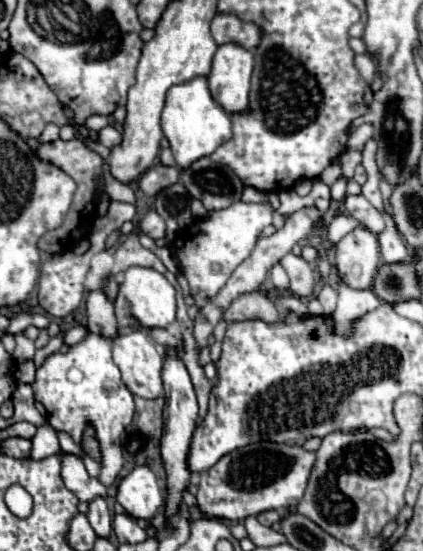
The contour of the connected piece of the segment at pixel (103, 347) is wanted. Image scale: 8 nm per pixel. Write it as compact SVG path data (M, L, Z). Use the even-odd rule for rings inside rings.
M88 334L82 342L70 346L66 354L50 354L42 366L36 368L36 380L32 384L34 400L46 410L46 418L54 430L68 432L76 444L82 440L82 432L90 422L96 428L96 438L102 450L102 470L98 480L108 488L116 482L122 468L122 432L132 422L134 398L120 378L118 366L112 362L112 340Z

